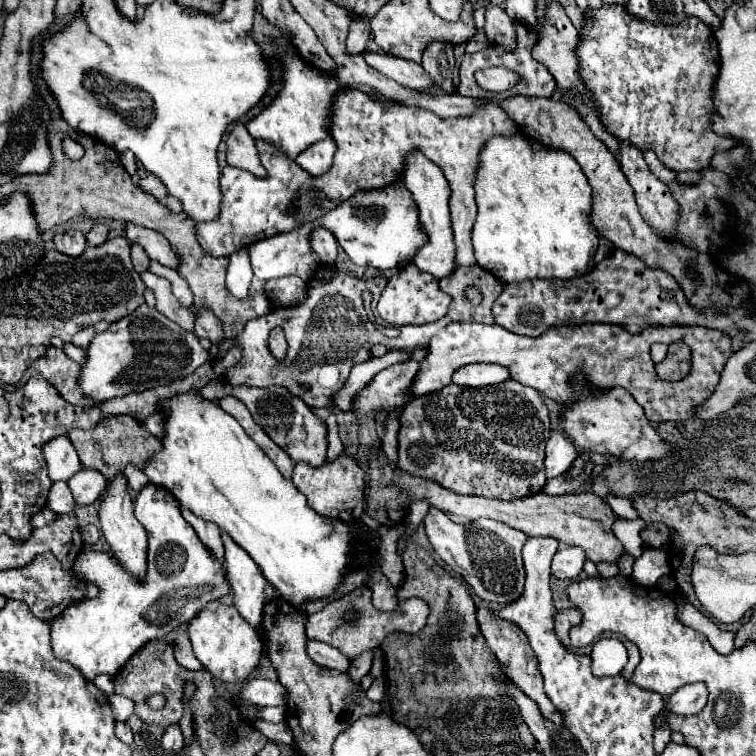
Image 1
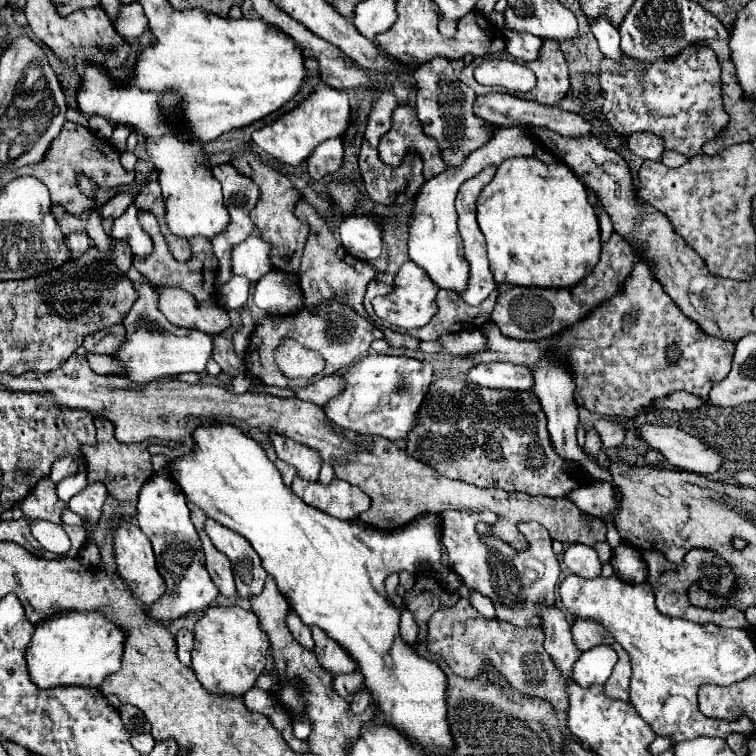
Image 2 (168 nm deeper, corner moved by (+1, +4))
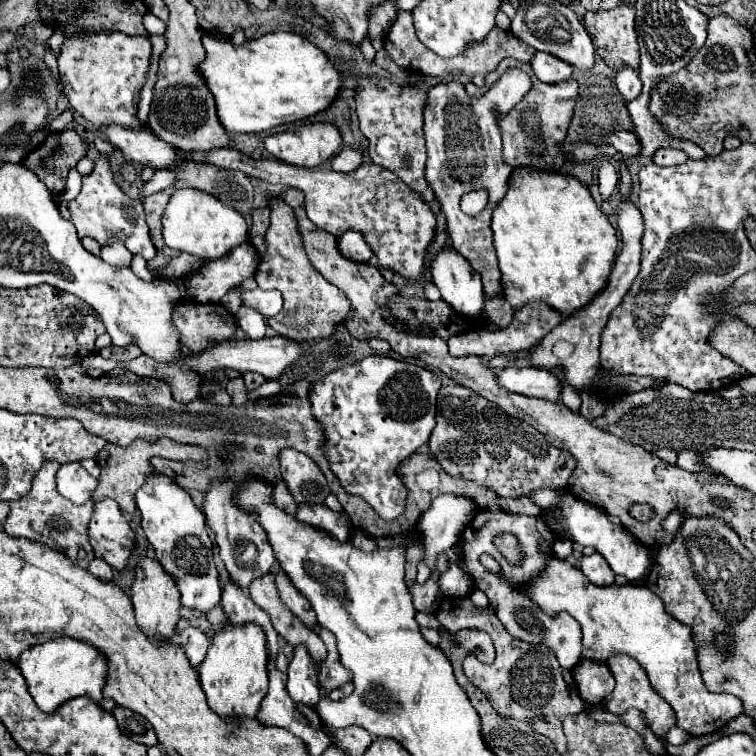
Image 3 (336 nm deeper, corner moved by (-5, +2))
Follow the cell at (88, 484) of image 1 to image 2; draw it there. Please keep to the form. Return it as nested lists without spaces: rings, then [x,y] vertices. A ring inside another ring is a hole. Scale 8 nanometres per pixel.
[[[103,483],[87,485],[83,491],[79,491],[71,501],[69,509],[75,511],[85,519],[85,523],[91,525],[91,529],[99,523],[99,517],[103,513],[103,503],[107,499],[107,489]]]

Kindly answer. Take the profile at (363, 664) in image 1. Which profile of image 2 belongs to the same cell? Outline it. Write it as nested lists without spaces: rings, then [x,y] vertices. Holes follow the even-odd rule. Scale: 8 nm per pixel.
[[[353,671],[353,673],[333,677],[333,687],[341,697],[347,697],[347,695],[353,695],[353,693],[357,693],[361,689],[361,681],[363,681],[361,673]]]

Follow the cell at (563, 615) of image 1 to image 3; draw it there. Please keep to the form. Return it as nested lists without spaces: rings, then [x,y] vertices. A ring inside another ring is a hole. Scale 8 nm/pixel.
[[[613,653],[607,659],[607,665],[613,671],[617,685],[615,685],[613,693],[605,699],[605,709],[611,711],[613,715],[621,715],[629,707],[635,707],[645,715],[649,729],[653,733],[657,733],[657,737],[665,737],[667,729],[675,725],[675,713],[671,711],[671,707],[669,707],[669,703],[665,699],[659,699],[659,695],[655,695],[655,691],[651,691],[651,685],[647,683],[647,673],[643,671],[643,667],[639,667],[639,663],[635,659],[631,659],[629,655],[625,655],[625,653],[619,653],[619,655]]]

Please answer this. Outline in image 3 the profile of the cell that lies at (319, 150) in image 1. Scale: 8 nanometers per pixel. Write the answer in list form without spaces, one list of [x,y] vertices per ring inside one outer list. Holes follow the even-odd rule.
[[[341,149],[339,153],[333,155],[331,159],[331,169],[333,171],[343,171],[343,173],[349,173],[353,171],[355,167],[361,165],[361,153],[355,151],[355,149]]]

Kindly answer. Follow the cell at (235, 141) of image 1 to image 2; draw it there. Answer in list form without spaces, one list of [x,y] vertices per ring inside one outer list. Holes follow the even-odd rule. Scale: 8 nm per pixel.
[[[247,149],[243,153],[243,157],[235,157],[233,165],[235,165],[237,171],[241,171],[245,177],[249,177],[261,191],[261,197],[259,197],[257,205],[253,207],[253,211],[251,211],[251,221],[255,223],[257,231],[261,233],[261,239],[271,243],[273,269],[285,271],[285,273],[291,275],[298,275],[303,247],[305,247],[305,241],[307,241],[307,235],[309,235],[309,225],[301,223],[293,215],[293,209],[295,209],[297,199],[299,199],[299,191],[291,185],[291,181],[283,173],[277,173],[275,169],[263,165],[251,149]]]

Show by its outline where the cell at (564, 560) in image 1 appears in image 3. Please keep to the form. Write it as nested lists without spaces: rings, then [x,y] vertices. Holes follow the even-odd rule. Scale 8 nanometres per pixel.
[[[599,553],[583,555],[581,571],[593,585],[611,585],[615,581],[611,567],[607,567],[607,561]]]

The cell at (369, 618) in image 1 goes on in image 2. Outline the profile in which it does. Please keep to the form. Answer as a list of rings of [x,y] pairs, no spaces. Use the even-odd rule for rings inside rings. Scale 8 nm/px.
[[[311,627],[311,631],[315,641],[315,655],[331,675],[355,671],[355,661],[335,641],[331,641],[325,633],[321,633],[319,627]]]

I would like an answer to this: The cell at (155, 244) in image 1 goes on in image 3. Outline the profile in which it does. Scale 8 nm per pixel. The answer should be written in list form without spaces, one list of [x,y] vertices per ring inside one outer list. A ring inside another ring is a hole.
[[[97,159],[95,169],[89,177],[83,177],[81,193],[75,201],[69,203],[71,223],[77,227],[79,237],[93,237],[99,241],[99,245],[117,243],[121,241],[133,255],[141,255],[145,261],[153,259],[157,249],[149,237],[149,227],[145,223],[145,213],[141,201],[129,199],[119,185],[113,179],[113,173],[109,171],[107,159]]]

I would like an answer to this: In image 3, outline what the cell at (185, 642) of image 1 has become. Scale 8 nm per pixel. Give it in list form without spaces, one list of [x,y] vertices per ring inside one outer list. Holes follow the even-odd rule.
[[[187,627],[177,635],[177,643],[185,649],[185,653],[187,653],[187,657],[189,657],[193,667],[197,667],[205,659],[209,639],[205,637],[203,631],[199,631],[195,627]]]

